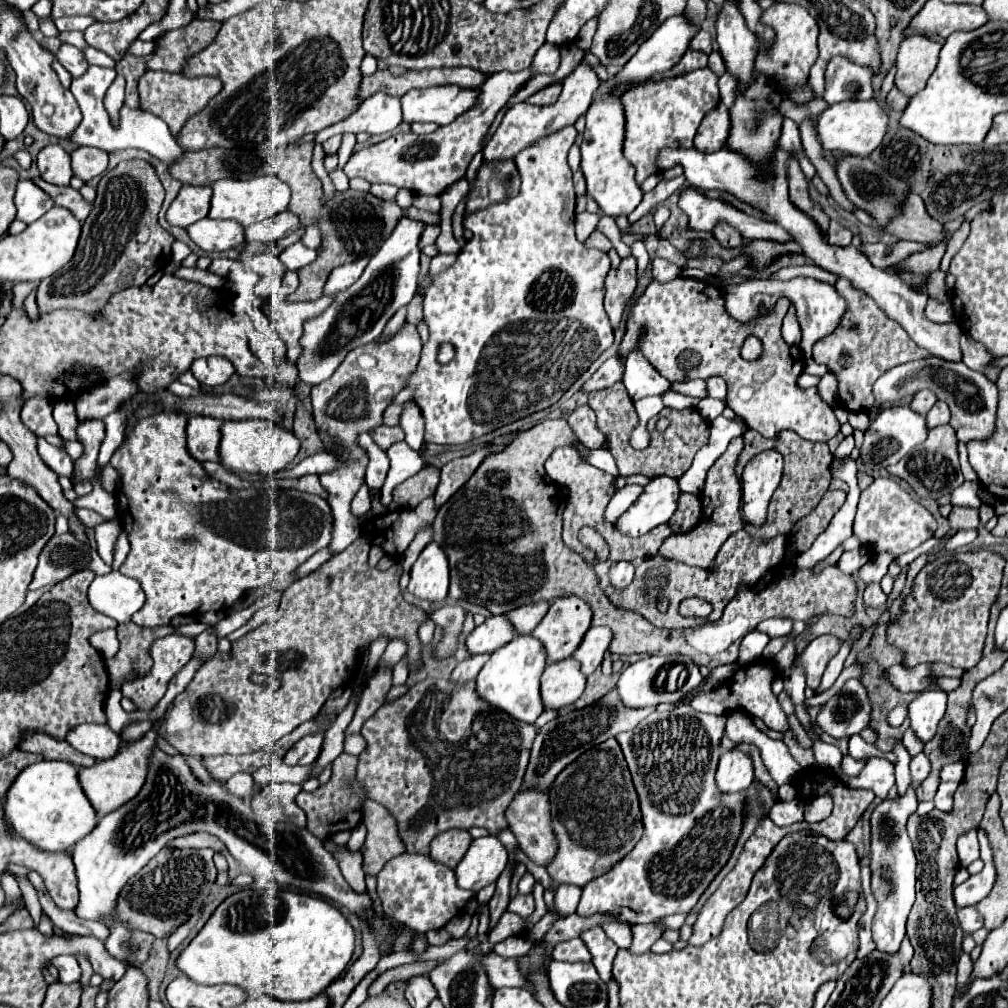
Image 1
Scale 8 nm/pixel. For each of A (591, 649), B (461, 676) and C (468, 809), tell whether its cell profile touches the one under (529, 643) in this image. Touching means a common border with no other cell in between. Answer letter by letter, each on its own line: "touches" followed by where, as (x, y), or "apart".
A: apart
B: touches (482, 667)
C: touches (498, 707)

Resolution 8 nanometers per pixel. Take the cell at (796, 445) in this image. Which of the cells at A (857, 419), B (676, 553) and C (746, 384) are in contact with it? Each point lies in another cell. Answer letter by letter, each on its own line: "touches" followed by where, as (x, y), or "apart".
A: apart
B: touches (736, 460)
C: touches (787, 430)

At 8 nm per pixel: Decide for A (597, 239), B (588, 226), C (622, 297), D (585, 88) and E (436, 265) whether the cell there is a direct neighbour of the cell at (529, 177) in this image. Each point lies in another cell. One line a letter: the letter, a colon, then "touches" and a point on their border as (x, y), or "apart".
A: touches (595, 247)
B: touches (575, 230)
C: touches (603, 300)
D: touches (544, 136)
E: touches (447, 268)

